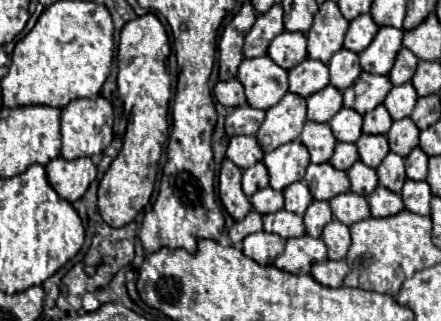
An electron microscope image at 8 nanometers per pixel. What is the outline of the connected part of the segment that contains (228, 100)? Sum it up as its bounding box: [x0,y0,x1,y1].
[213,80,245,108]

